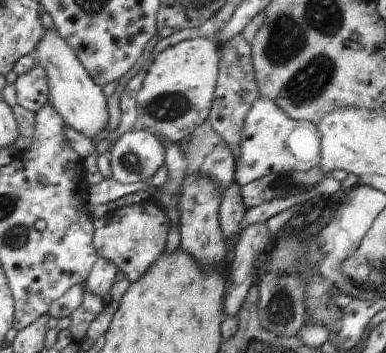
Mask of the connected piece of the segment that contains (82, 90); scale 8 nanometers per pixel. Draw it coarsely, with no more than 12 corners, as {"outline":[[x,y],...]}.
{"outline":[[48,32],[34,53],[51,102],[91,139],[110,126],[104,87]]}

